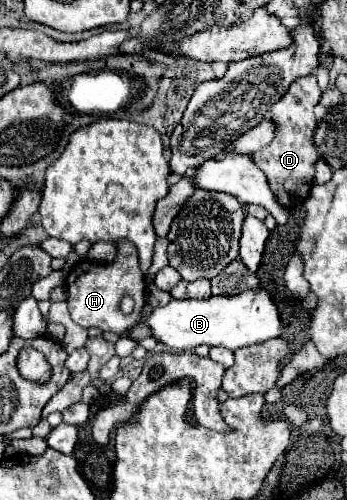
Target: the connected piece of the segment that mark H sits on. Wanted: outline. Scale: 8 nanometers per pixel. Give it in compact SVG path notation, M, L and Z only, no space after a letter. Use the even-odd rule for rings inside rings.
M119 241L117 257L109 265L95 265L91 261L77 263L67 275L67 305L69 305L71 319L83 329L99 327L101 331L111 331L119 335L127 327L135 325L145 305L145 277L139 269L135 247L127 245L127 241ZM123 297L131 297L135 301L135 307L129 315L119 309Z

